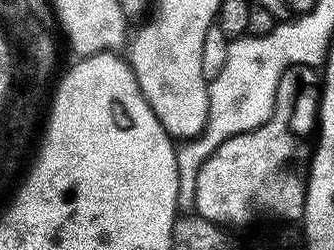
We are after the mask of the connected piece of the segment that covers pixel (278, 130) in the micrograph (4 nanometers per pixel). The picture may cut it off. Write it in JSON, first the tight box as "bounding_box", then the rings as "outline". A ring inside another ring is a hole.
{"bounding_box":[195,70,311,227],"outline":[[[289,70],[280,81],[271,119],[255,132],[228,140],[202,167],[198,173],[195,201],[198,216],[227,227],[245,225],[258,217],[275,217],[297,223],[304,220],[306,184],[297,167],[299,151],[293,119],[299,97],[307,99],[311,93],[305,89],[304,77],[296,73],[296,70]]]}

